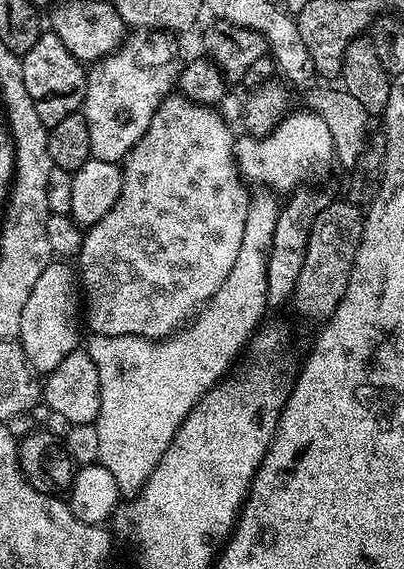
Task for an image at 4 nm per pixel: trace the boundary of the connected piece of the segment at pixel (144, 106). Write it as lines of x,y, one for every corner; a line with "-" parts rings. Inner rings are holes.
140,30
132,33
118,50
113,51
106,58
100,58
87,70
87,91
81,113
89,124
92,158
116,164
122,163
139,143
141,136
145,136
153,120
153,112
173,90
171,65
175,62
175,42
171,38
174,37
162,30

